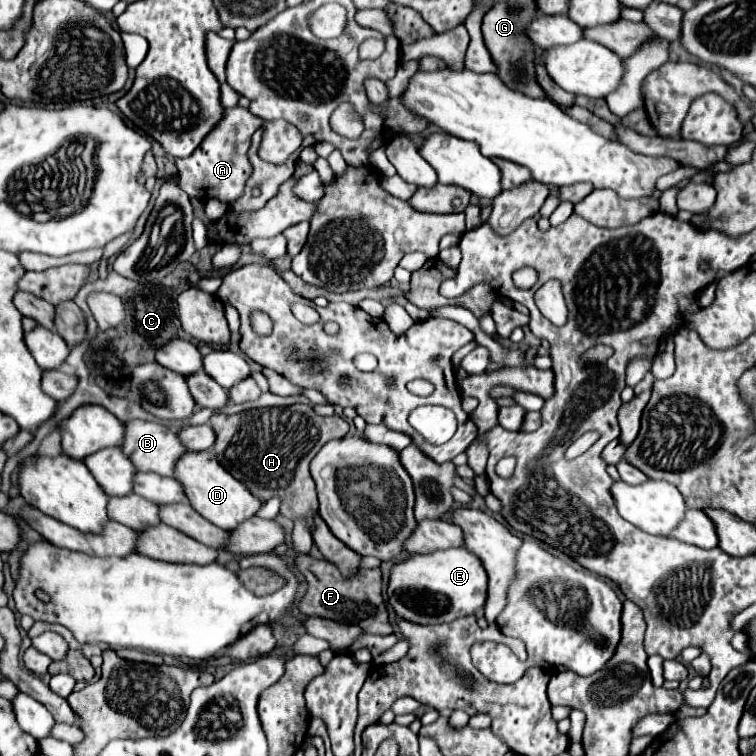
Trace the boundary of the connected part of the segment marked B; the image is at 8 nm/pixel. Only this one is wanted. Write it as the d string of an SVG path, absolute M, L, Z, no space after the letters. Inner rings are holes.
M130 421L126 423L122 453L142 471L174 477L174 465L178 463L178 457L186 453L186 447L176 433L160 423Z

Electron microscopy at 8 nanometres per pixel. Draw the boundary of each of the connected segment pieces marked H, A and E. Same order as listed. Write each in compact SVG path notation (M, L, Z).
M296 403L290 407L250 409L238 415L218 413L210 419L210 425L216 433L214 453L222 467L260 499L282 497L280 513L290 519L302 515L310 527L310 513L318 507L316 485L310 477L310 461L322 445L332 439L342 439L348 433L348 423L338 415L320 417L312 407Z
M232 107L224 111L222 121L218 127L212 129L212 133L202 141L202 145L186 159L176 159L178 173L174 177L176 185L188 193L192 199L208 201L218 199L226 205L234 203L240 195L244 195L244 185L252 175L252 163L248 159L248 149L252 143L254 131L260 127L260 119L254 117L248 109Z
M464 547L412 555L392 567L388 601L400 619L418 625L450 623L458 617L474 615L478 609L484 609L488 593L488 577L480 563L482 561Z

